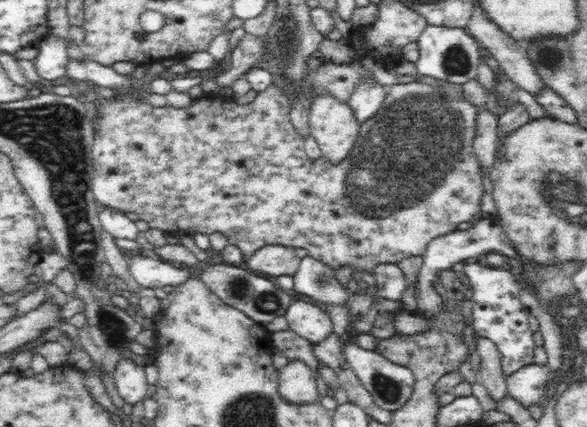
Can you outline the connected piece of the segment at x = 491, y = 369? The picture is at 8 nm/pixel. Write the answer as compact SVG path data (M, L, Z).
M469 333L469 340L475 342L480 359L478 380L485 386L487 393L494 401L501 401L507 393L506 375L503 373L500 353L496 345L486 337Z

